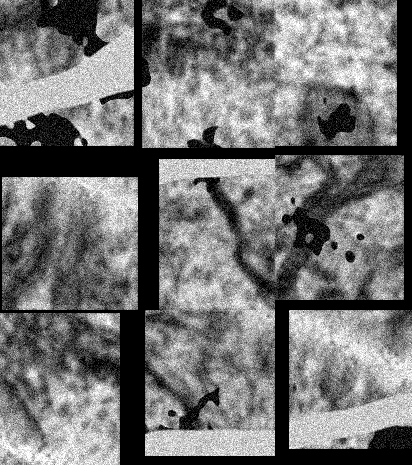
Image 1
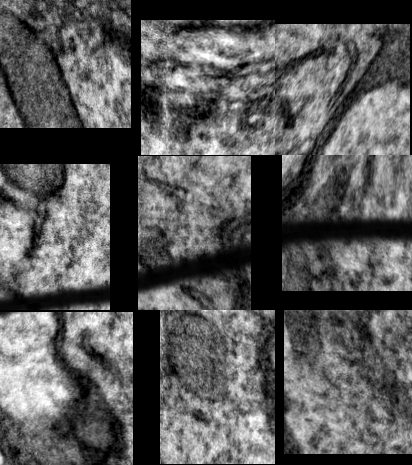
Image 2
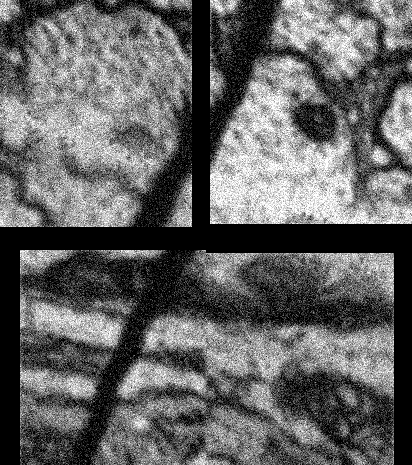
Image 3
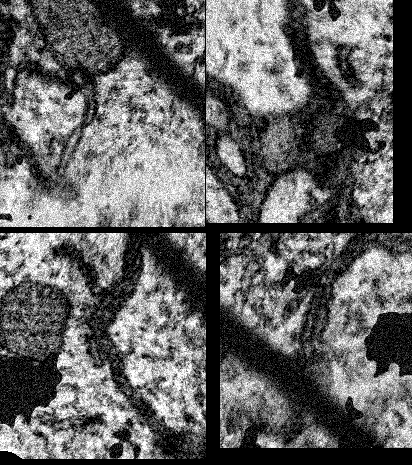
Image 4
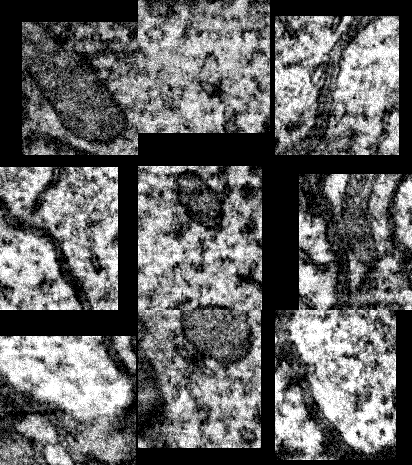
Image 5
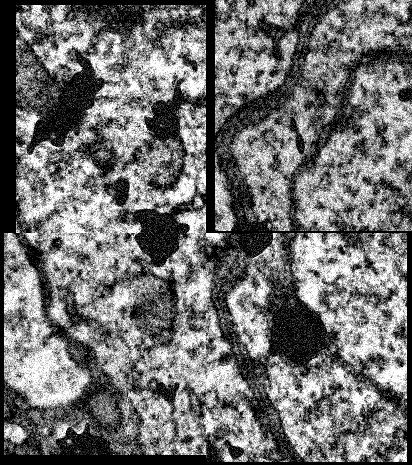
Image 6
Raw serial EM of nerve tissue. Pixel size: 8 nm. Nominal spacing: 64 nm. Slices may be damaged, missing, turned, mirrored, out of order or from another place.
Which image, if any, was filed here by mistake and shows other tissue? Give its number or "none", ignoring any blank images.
3

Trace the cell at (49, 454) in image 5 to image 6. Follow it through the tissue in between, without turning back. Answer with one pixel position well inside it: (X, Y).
(11, 432)

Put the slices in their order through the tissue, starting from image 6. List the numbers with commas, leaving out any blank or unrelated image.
6, 1, 2, 5, 4

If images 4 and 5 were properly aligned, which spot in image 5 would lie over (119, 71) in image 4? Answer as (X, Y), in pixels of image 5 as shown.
(121, 141)

